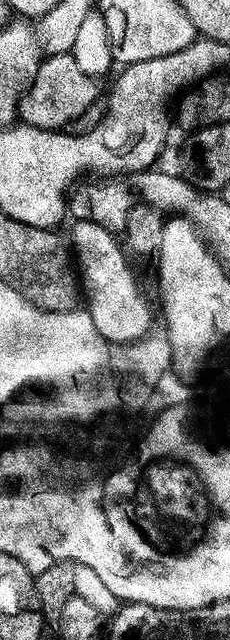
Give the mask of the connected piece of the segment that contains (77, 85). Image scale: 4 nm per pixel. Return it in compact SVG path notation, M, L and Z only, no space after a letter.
M72 55L44 56L36 76L18 101L19 119L21 116L24 119L21 121L30 128L63 129L75 122L91 104L97 103L96 84L95 79L78 70Z

